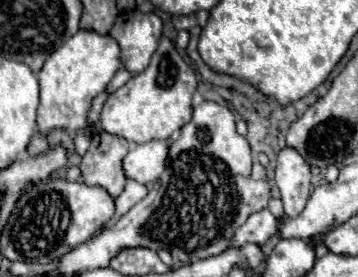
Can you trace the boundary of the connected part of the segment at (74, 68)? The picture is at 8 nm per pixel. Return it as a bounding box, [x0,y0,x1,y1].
[38,29,120,135]

